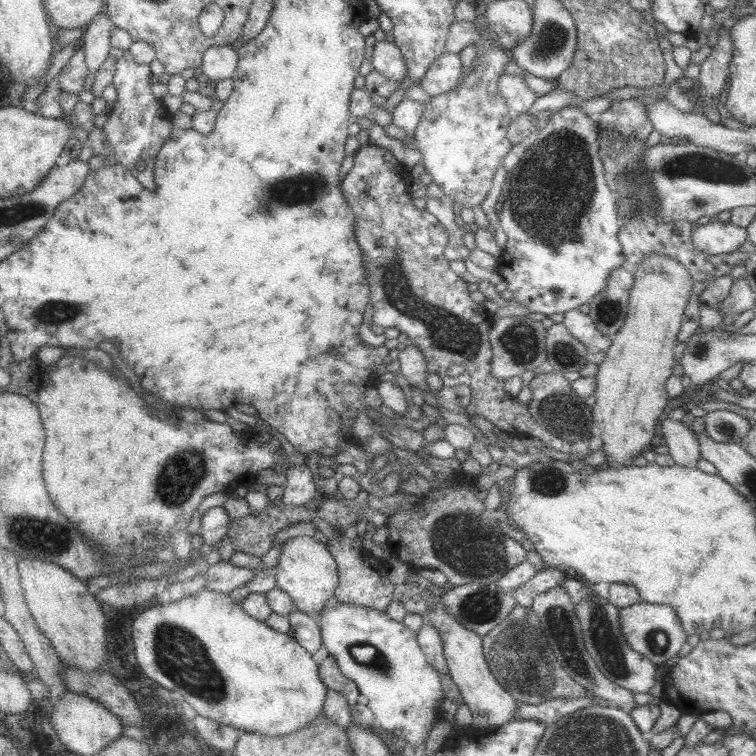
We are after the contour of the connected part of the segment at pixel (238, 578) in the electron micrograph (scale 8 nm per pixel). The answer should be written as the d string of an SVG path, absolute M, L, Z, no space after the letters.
M219 561L210 565L206 572L205 588L214 592L228 593L245 585L256 575L257 570L240 568L230 561Z

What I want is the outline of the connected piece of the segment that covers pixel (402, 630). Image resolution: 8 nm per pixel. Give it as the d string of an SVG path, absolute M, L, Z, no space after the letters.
M331 601L329 604L326 604L324 610L320 612L320 616L318 616L318 624L320 627L323 647L328 649L329 656L332 656L334 659L336 659L336 664L338 665L340 672L346 676L346 678L349 678L352 680L352 682L356 683L359 694L362 694L362 696L366 696L366 698L368 698L367 707L370 708L374 714L374 725L382 728L382 730L386 730L388 734L392 734L394 739L401 744L411 744L412 746L416 747L418 744L421 744L424 740L426 740L430 729L438 721L434 719L434 716L443 716L442 711L439 708L440 704L438 702L440 702L440 699L444 697L444 691L442 691L442 675L440 675L440 671L438 671L437 668L432 667L432 665L429 663L429 660L426 659L425 652L421 649L421 647L418 645L418 642L416 641L417 633L410 630L410 628L406 628L405 624L392 620L385 612L380 612L374 608L342 604L335 601Z

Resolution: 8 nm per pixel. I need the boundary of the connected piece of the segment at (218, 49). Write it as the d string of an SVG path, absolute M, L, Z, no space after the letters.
M231 45L211 46L204 51L202 74L211 83L232 78L238 66L238 53Z

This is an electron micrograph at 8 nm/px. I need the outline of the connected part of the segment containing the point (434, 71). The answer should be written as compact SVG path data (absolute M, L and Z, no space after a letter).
M444 52L436 62L430 64L419 86L431 97L446 93L462 78L462 69L460 54Z

